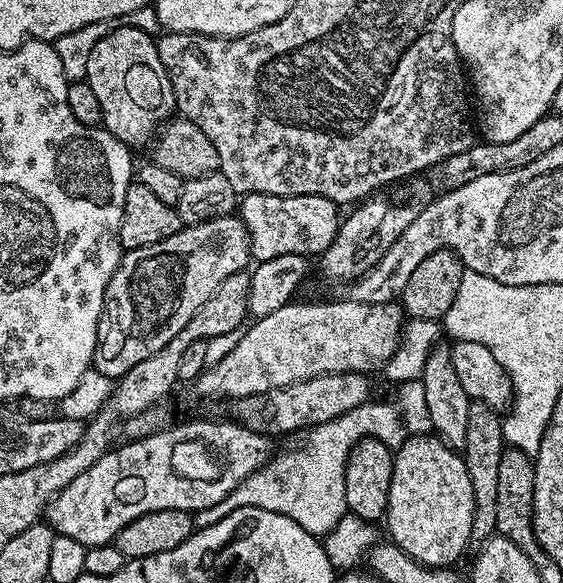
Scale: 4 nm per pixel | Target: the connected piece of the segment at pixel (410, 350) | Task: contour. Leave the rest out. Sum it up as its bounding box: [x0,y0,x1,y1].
[218,319,441,536]

